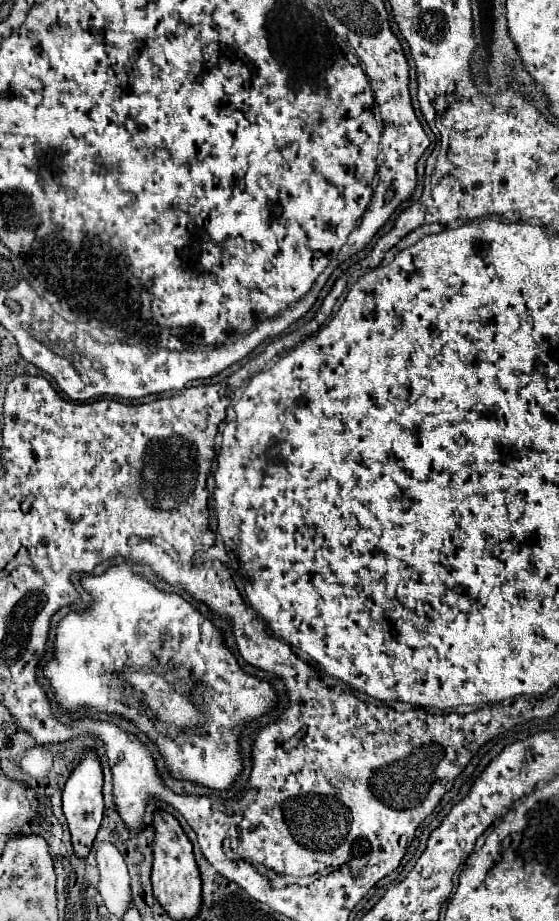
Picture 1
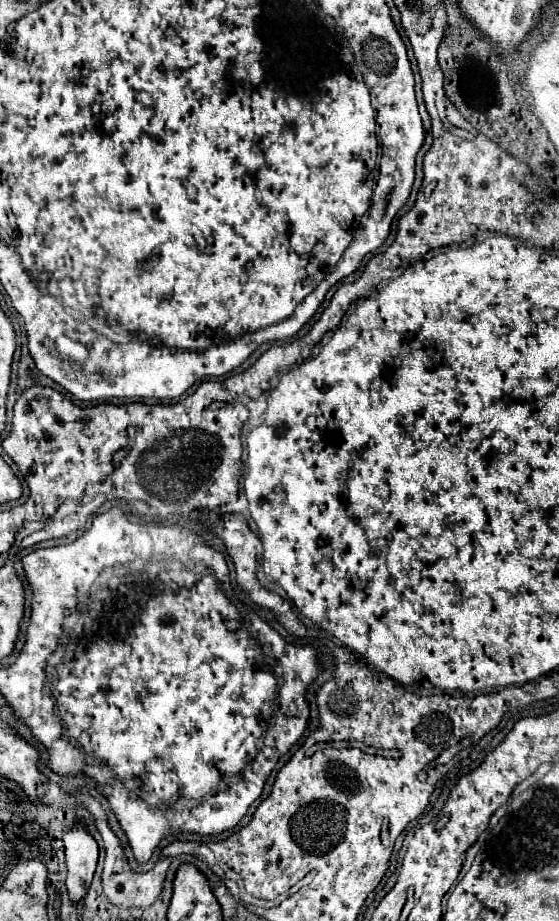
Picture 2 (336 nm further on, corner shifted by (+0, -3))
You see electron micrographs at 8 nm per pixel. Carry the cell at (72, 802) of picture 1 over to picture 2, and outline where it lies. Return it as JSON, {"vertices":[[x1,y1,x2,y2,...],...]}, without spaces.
{"vertices":[[83,825,71,827,63,835,65,843,65,859,67,859,67,891,69,899,73,903,81,901,91,885,95,865,97,865,97,843,95,839,87,833]]}

